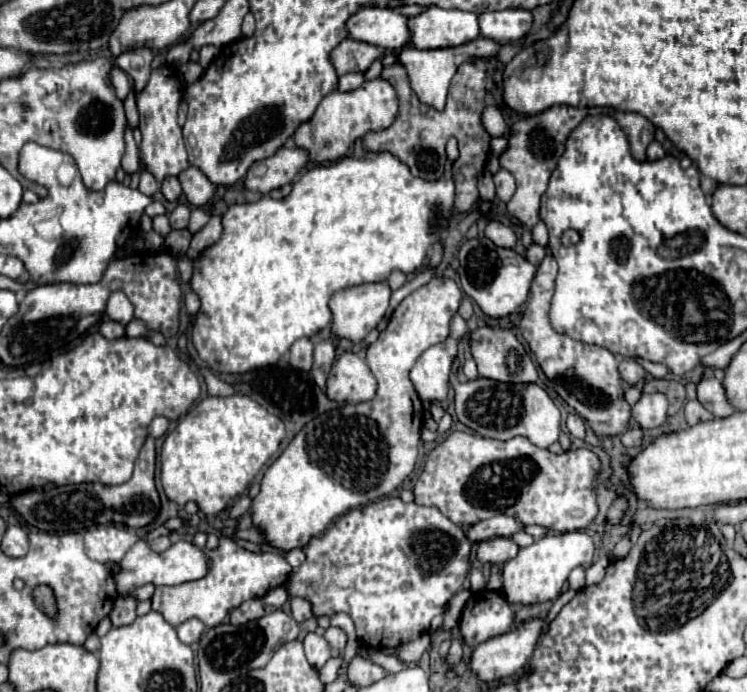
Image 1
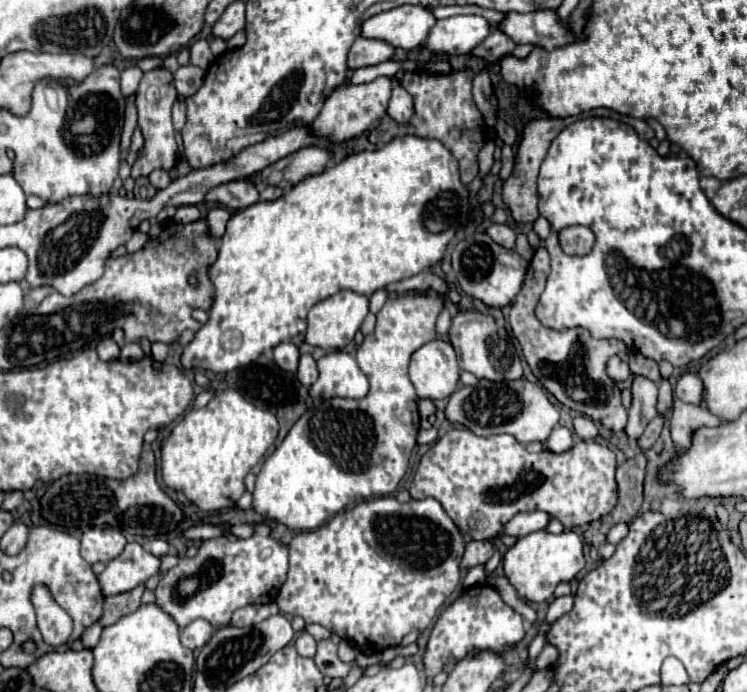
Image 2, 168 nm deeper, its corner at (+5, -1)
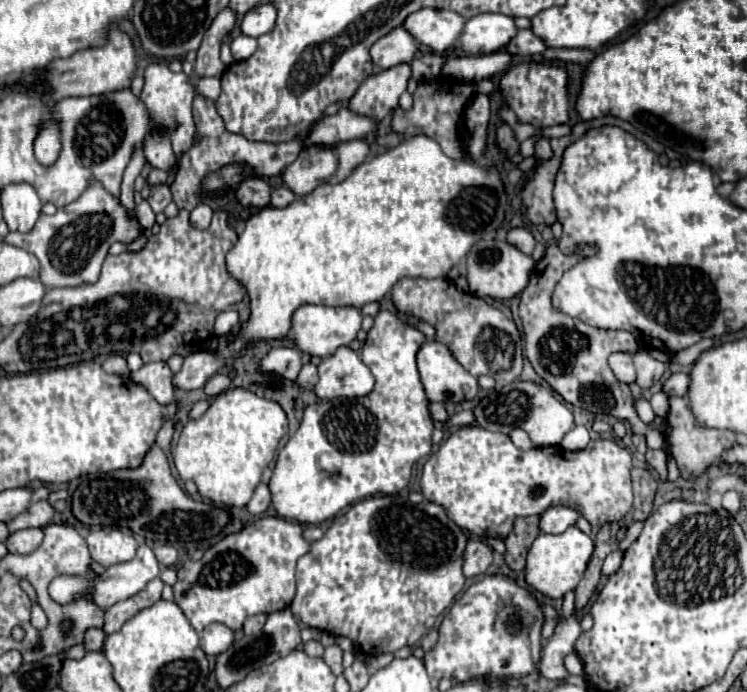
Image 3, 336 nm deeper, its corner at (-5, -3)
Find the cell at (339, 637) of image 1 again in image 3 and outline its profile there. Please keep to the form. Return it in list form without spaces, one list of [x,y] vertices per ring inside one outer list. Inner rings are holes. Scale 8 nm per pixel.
[[[334,644],[334,646],[328,646],[326,648],[326,652],[324,652],[324,662],[330,666],[330,670],[332,670],[332,674],[334,676],[340,676],[342,674],[342,650]]]

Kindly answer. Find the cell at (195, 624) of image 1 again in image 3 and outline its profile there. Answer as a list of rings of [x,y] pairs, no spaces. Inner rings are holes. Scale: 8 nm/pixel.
[[[210,624],[202,632],[202,650],[208,656],[218,656],[226,652],[226,648],[230,648],[232,642],[234,642],[234,632],[224,624]]]

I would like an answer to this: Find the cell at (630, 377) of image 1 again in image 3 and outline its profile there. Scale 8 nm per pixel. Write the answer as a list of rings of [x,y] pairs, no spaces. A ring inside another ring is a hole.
[[[614,352],[610,358],[608,358],[608,364],[610,364],[610,370],[614,372],[614,376],[620,380],[620,382],[634,382],[636,380],[636,370],[634,370],[634,364],[632,364],[632,354],[626,354],[626,352]]]

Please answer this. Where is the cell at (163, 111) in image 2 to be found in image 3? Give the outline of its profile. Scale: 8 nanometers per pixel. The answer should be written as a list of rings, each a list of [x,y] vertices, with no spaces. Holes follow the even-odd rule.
[[[150,64],[146,70],[144,70],[144,90],[140,94],[142,102],[148,106],[152,118],[160,124],[164,124],[172,136],[172,148],[176,152],[176,156],[180,156],[182,152],[186,152],[192,142],[194,142],[194,122],[192,122],[192,100],[194,100],[196,92],[194,92],[194,86],[188,82],[188,76],[184,72],[180,74],[174,74],[168,70],[166,64]]]

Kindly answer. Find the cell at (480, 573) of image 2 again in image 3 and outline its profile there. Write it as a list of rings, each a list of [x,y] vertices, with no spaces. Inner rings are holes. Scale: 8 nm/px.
[[[464,426],[456,430],[438,452],[434,452],[422,470],[422,494],[434,504],[440,504],[450,520],[454,520],[460,528],[480,534],[480,536],[498,536],[506,538],[512,530],[512,524],[518,516],[542,514],[550,506],[568,506],[578,510],[594,528],[624,518],[624,514],[632,508],[632,484],[630,484],[632,458],[630,452],[618,446],[614,440],[592,440],[588,448],[578,452],[566,452],[560,446],[532,448],[520,450],[510,438],[502,432],[490,432],[480,426]]]

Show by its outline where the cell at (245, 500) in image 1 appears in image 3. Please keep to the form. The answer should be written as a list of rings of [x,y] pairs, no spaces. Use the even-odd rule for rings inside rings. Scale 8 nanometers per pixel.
[[[260,482],[258,488],[256,488],[256,492],[254,492],[254,496],[252,496],[252,500],[248,502],[246,508],[248,508],[252,514],[264,514],[266,508],[268,508],[268,504],[270,504],[270,490],[268,490],[268,484]]]

